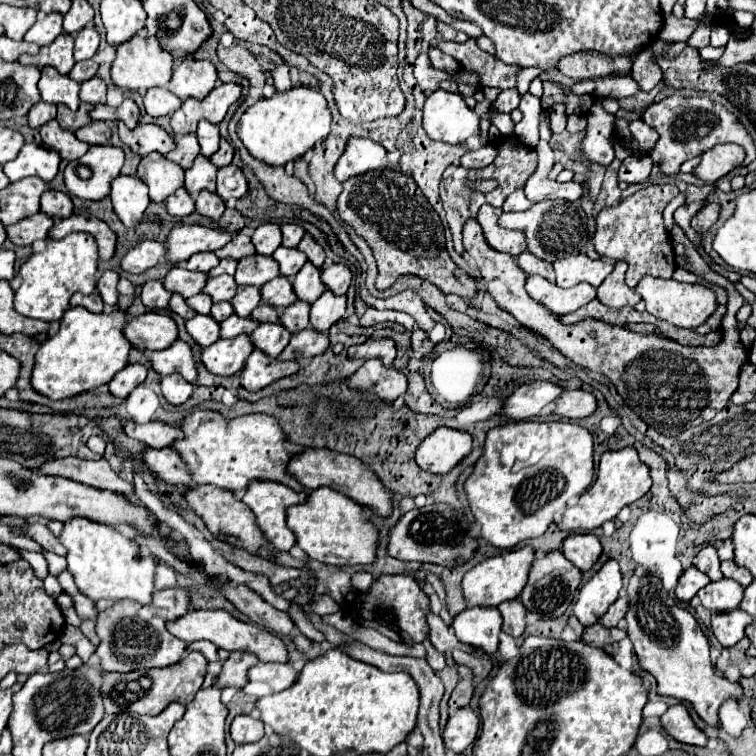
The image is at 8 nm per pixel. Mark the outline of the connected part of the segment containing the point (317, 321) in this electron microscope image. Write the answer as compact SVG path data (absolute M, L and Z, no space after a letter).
M326 290L310 308L310 328L316 332L326 332L332 324L344 318L344 312L346 296L332 296L332 292Z

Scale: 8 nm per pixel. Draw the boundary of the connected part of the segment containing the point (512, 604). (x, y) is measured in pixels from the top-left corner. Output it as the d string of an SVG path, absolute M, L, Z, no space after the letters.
M510 600L508 604L500 604L498 606L502 618L504 618L504 624L502 624L502 630L514 638L522 636L524 630L526 630L526 614L528 610L522 606L520 600Z

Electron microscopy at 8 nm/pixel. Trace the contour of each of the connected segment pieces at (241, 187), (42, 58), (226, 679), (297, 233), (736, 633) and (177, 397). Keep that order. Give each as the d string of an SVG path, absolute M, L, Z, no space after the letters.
M224 166L218 170L218 180L216 180L216 194L228 202L228 200L238 200L248 192L246 178L240 168L236 166Z
M60 34L54 44L48 44L44 48L40 48L40 52L36 56L20 56L20 64L22 66L36 66L36 68L44 68L44 66L52 66L56 68L60 74L68 74L72 70L72 66L76 64L76 60L72 58L72 48L74 48L74 38L70 34Z
M230 652L230 658L224 662L222 672L216 680L218 688L238 686L242 688L248 682L248 670L258 664L258 658L250 652Z
M284 224L282 226L282 246L296 248L304 238L304 228L298 224Z
M736 610L736 612L724 612L724 616L712 614L712 626L710 628L712 628L712 634L716 636L716 640L724 648L730 648L744 638L744 628L752 622L754 622L752 616L744 614L742 610Z
M166 376L166 378L162 378L160 386L162 386L164 398L166 398L168 404L172 404L172 406L184 404L184 402L192 396L192 390L194 390L192 384L186 382L186 380L180 378L180 376Z

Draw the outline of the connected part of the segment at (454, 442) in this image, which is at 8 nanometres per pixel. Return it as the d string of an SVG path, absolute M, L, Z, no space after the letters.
M438 428L416 450L416 462L422 470L432 474L448 474L472 452L472 436L468 432Z

